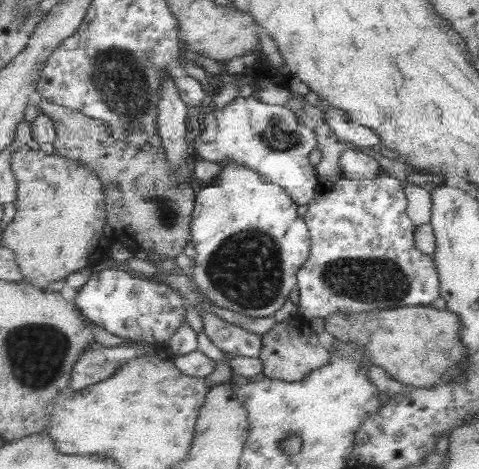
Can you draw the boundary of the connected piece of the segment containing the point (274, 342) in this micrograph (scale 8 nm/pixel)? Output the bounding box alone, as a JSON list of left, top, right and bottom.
[260,314,332,382]

